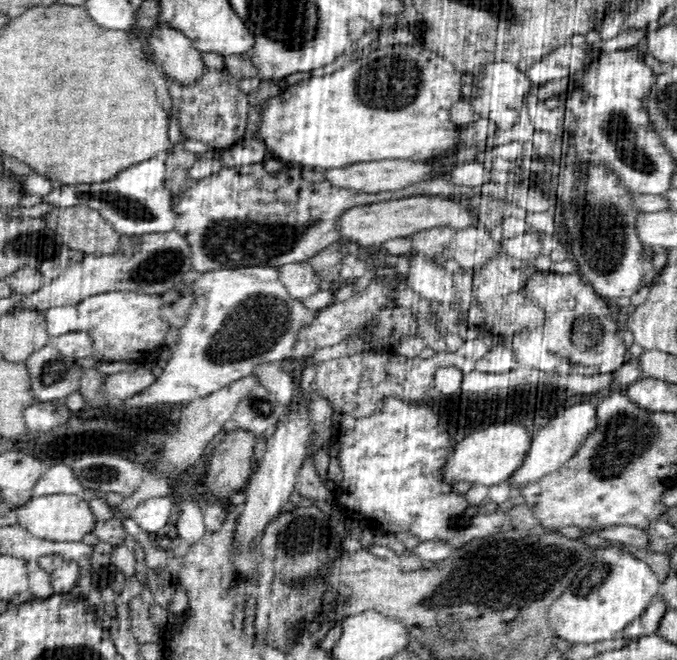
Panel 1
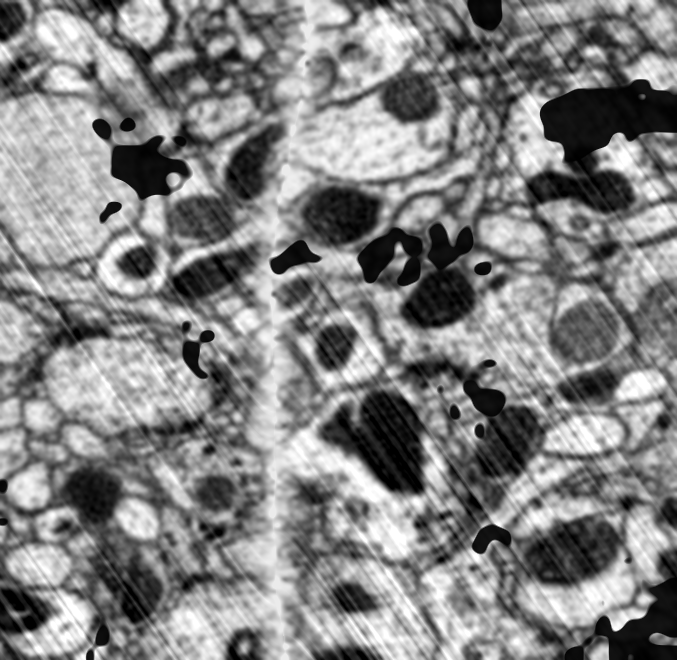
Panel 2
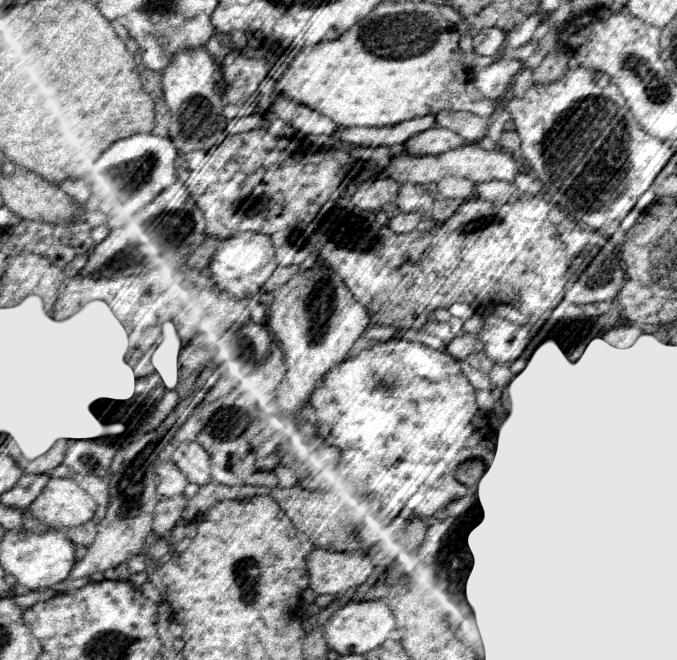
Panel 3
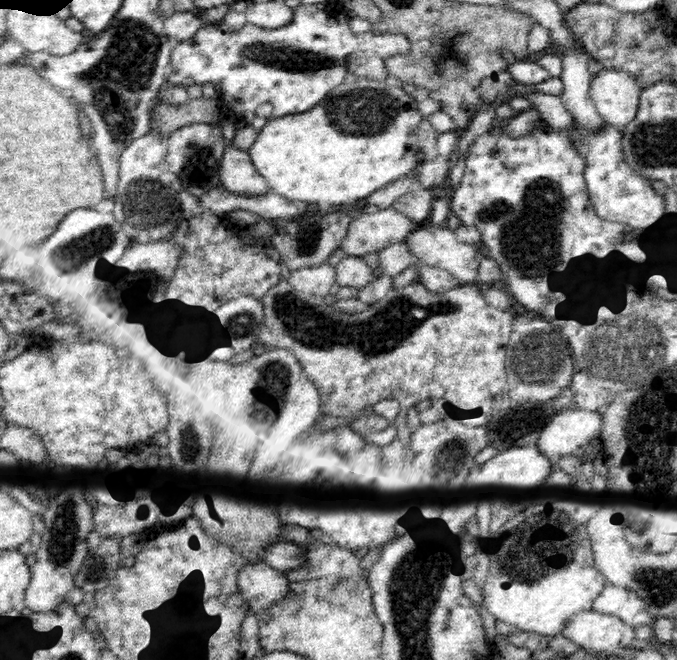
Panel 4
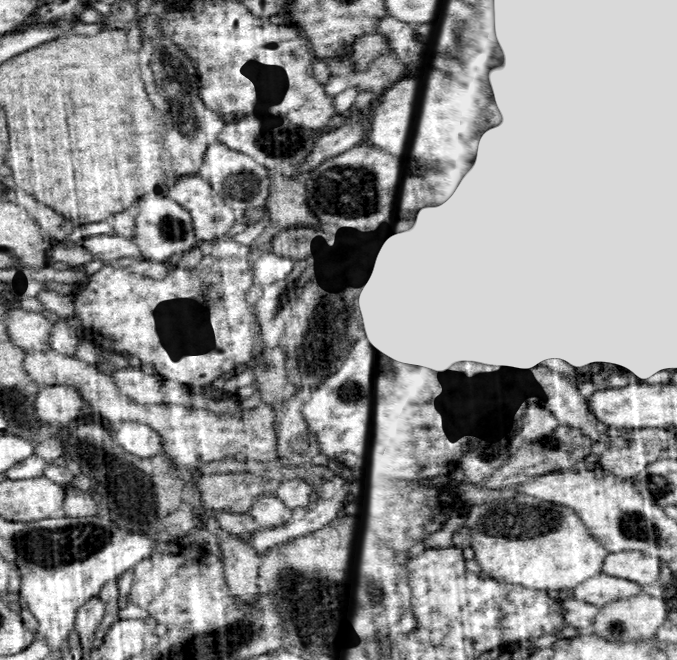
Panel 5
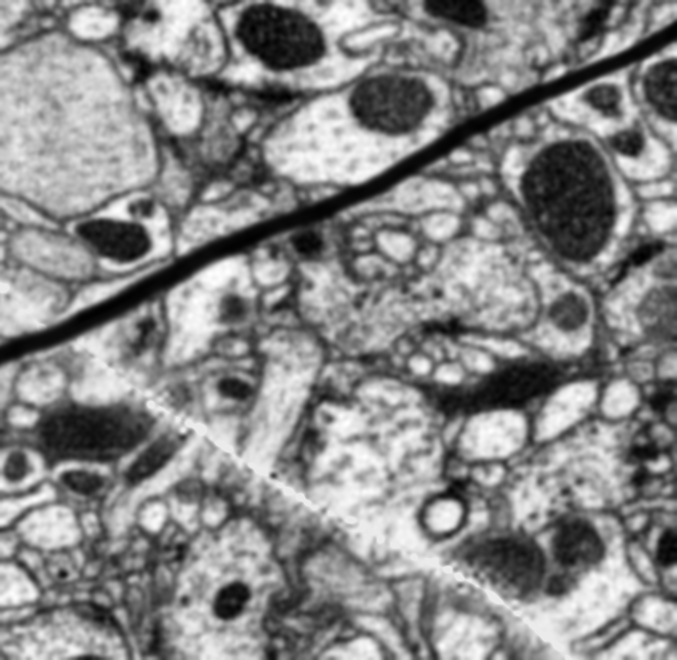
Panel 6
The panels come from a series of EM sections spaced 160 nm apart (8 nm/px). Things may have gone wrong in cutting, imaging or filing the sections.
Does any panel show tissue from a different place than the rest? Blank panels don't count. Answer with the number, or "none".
none

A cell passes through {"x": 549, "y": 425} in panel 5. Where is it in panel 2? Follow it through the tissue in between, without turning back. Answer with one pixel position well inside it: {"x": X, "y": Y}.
{"x": 461, "y": 593}

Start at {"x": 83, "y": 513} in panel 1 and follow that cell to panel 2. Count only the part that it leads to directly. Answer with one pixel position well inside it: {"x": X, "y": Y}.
{"x": 34, "y": 565}

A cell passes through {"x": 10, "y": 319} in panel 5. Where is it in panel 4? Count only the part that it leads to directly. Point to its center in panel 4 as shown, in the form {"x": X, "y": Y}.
{"x": 26, "y": 444}

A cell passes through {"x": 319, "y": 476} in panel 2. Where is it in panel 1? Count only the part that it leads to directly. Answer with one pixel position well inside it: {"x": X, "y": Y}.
{"x": 393, "y": 463}

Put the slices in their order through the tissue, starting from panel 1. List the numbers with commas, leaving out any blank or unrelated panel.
1, 6, 3, 4, 2, 5

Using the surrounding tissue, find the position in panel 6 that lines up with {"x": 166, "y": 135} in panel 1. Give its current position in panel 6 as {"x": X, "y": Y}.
{"x": 156, "y": 162}

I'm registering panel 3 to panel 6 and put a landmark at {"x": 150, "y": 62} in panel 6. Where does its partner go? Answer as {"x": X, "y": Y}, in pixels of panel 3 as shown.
{"x": 148, "y": 13}

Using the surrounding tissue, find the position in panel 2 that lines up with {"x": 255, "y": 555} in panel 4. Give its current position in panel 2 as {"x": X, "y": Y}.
{"x": 299, "y": 578}

